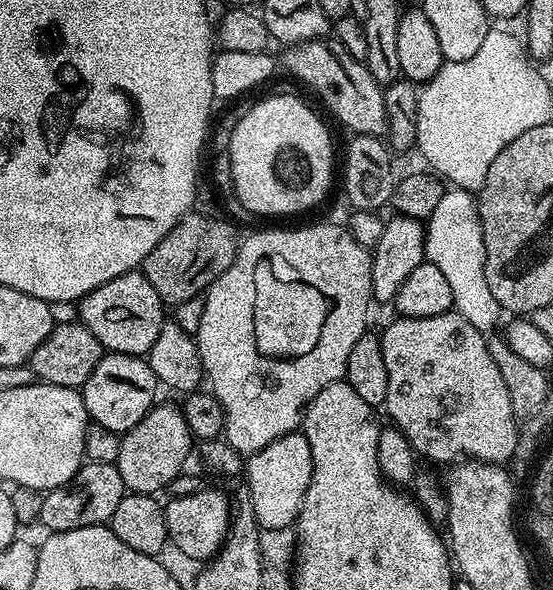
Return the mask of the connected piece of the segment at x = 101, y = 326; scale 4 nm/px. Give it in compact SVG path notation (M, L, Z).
M134 270L111 282L103 282L79 301L80 323L85 325L95 338L99 338L102 349L144 357L155 346L159 330L167 323L167 306L155 294L155 286L147 282L144 272Z

